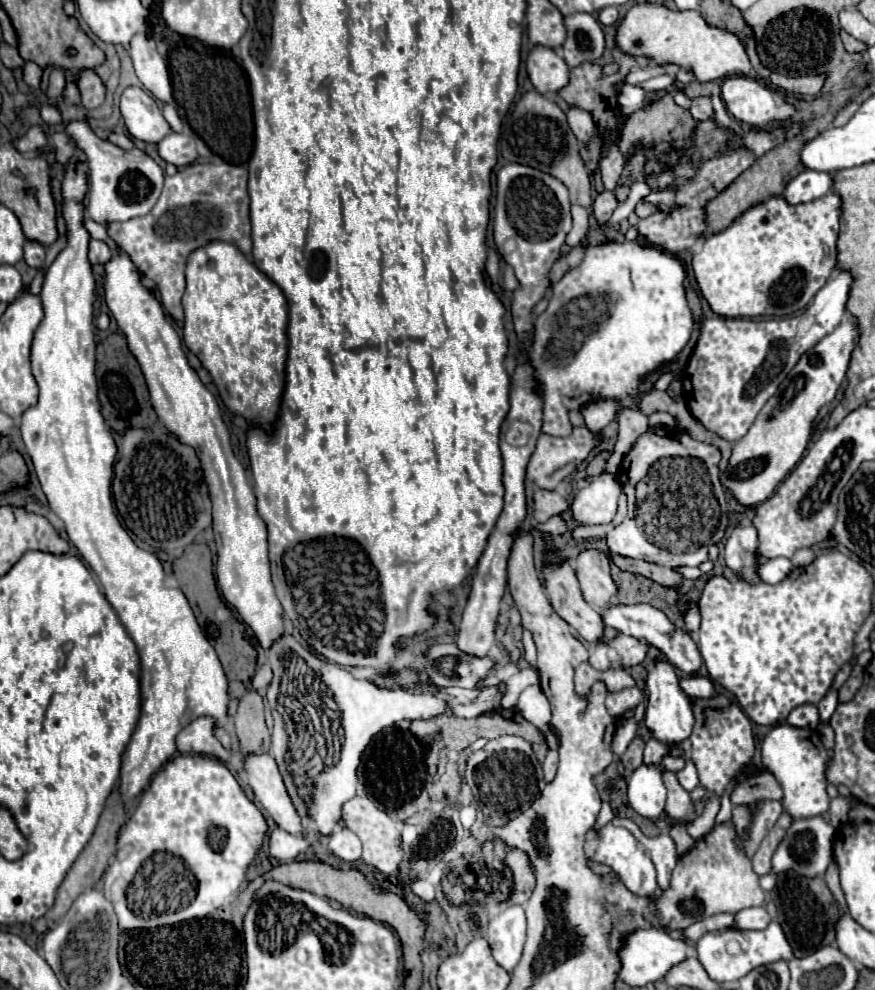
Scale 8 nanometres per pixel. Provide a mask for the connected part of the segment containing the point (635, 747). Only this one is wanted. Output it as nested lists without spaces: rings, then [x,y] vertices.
[[[637,736],[637,738],[629,744],[627,752],[621,756],[621,762],[623,762],[625,770],[633,772],[633,770],[637,770],[637,766],[643,764],[643,748],[645,748],[645,744],[643,744],[643,740]]]

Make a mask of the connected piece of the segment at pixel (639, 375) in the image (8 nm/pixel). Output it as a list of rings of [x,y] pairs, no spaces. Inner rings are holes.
[[[623,240],[623,242],[603,242],[599,246],[587,246],[585,250],[585,258],[581,260],[579,266],[571,268],[559,282],[553,284],[553,296],[549,300],[547,310],[537,316],[535,320],[535,342],[529,350],[529,360],[535,366],[535,376],[539,380],[539,390],[543,394],[543,432],[551,434],[551,436],[567,436],[571,432],[571,422],[561,422],[561,414],[565,414],[567,410],[579,410],[583,404],[587,404],[591,398],[607,398],[607,400],[623,400],[627,396],[637,396],[639,394],[639,384],[643,382],[643,378],[647,378],[651,372],[659,370],[663,364],[671,362],[689,342],[695,320],[693,320],[693,312],[687,304],[687,296],[685,296],[685,268],[681,264],[681,260],[677,256],[673,256],[671,252],[653,246],[653,244],[645,244],[643,240]]]

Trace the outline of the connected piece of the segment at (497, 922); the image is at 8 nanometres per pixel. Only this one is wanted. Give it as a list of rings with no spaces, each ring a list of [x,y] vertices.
[[[509,906],[491,918],[485,932],[495,962],[509,974],[521,960],[525,944],[525,912],[521,906]]]

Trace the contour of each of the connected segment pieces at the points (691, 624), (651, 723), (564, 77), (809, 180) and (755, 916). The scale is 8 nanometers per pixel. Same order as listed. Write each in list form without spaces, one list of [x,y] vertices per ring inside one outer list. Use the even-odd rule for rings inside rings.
[[[689,606],[689,612],[685,614],[685,624],[687,624],[687,628],[689,628],[689,630],[693,630],[693,632],[697,632],[697,630],[699,630],[701,616],[699,616],[699,612],[697,612],[697,608],[695,608],[695,606]]]
[[[657,662],[655,668],[649,670],[647,698],[649,700],[647,700],[647,710],[645,710],[645,726],[649,728],[651,738],[669,746],[669,750],[667,750],[669,756],[685,760],[685,768],[681,768],[677,772],[677,780],[687,792],[691,792],[699,784],[699,776],[697,776],[697,768],[693,766],[693,760],[689,758],[689,754],[679,744],[689,738],[695,718],[693,718],[693,710],[691,710],[691,700],[679,688],[679,678],[677,678],[677,674],[669,662]]]
[[[535,46],[527,58],[529,78],[539,94],[559,92],[569,84],[569,66],[555,52],[545,46]]]
[[[805,170],[787,184],[783,196],[789,204],[801,204],[829,194],[831,188],[833,188],[833,174]]]
[[[759,906],[759,908],[745,908],[735,914],[735,928],[739,930],[763,930],[771,922],[769,912]]]

